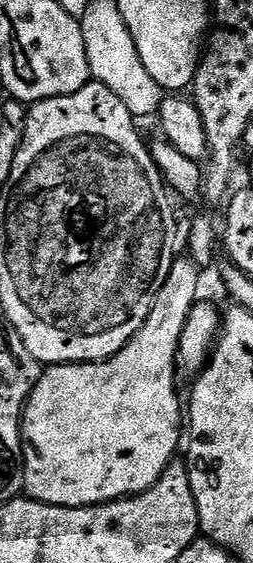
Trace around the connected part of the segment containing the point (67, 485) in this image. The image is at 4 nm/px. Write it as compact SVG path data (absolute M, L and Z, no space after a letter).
M190 258L176 259L175 264L169 270L169 278L165 278L165 286L157 294L157 298L153 302L153 310L149 310L149 318L137 330L137 334L133 334L133 338L125 345L117 354L113 354L107 360L97 360L93 364L53 364L50 365L40 375L39 381L35 384L35 389L31 391L31 396L27 400L27 404L23 408L23 492L26 493L30 499L40 500L42 504L52 504L53 506L61 506L62 508L92 508L95 504L107 504L111 500L121 500L125 496L136 496L139 492L149 490L155 483L163 477L163 471L166 470L172 460L176 459L178 450L181 448L181 440L179 444L179 431L184 431L185 428L185 408L179 405L179 396L175 393L175 380L177 381L177 373L175 370L175 359L177 358L177 350L181 342L181 330L185 330L185 318L189 318L189 310L193 310L193 306L200 299L199 296L199 276L201 276L201 269Z

